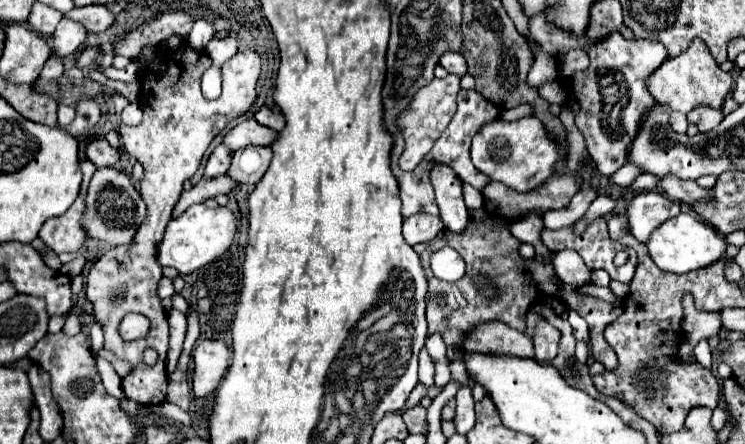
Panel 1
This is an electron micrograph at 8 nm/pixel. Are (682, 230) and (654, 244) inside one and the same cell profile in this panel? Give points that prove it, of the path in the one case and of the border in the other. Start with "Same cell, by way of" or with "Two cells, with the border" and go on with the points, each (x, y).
Same cell, by way of (667, 247)

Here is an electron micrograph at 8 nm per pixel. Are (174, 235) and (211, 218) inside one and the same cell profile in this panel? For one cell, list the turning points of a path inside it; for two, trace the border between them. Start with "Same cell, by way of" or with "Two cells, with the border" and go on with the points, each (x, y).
Same cell, by way of (176, 235)

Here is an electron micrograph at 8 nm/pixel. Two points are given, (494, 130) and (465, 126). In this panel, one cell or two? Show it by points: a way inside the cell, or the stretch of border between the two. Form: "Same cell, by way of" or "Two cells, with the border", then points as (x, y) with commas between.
Two cells, with the border (491, 180), (474, 167), (469, 150), (471, 149), (474, 135), (488, 121), (493, 121), (499, 116)

